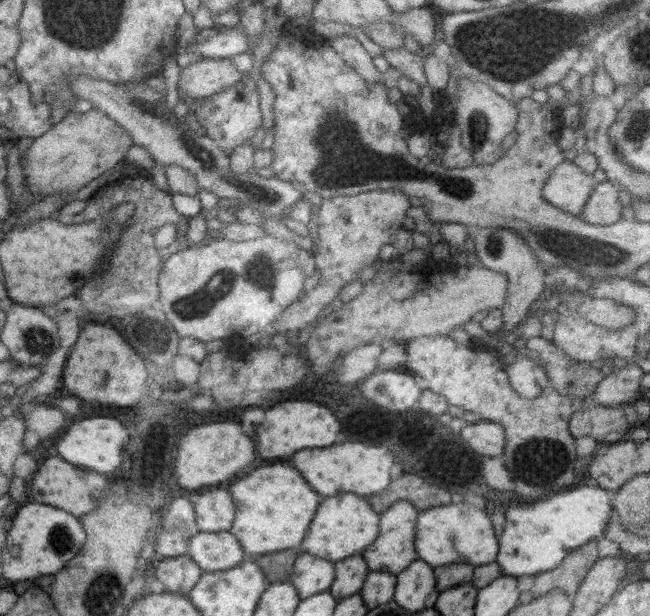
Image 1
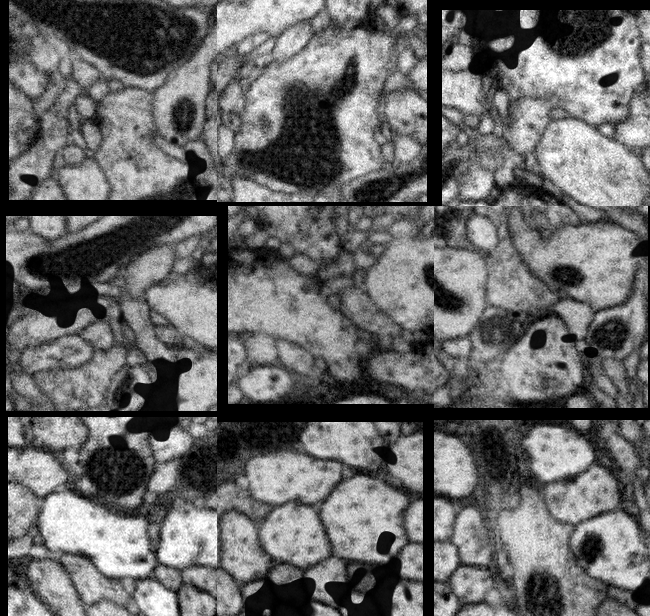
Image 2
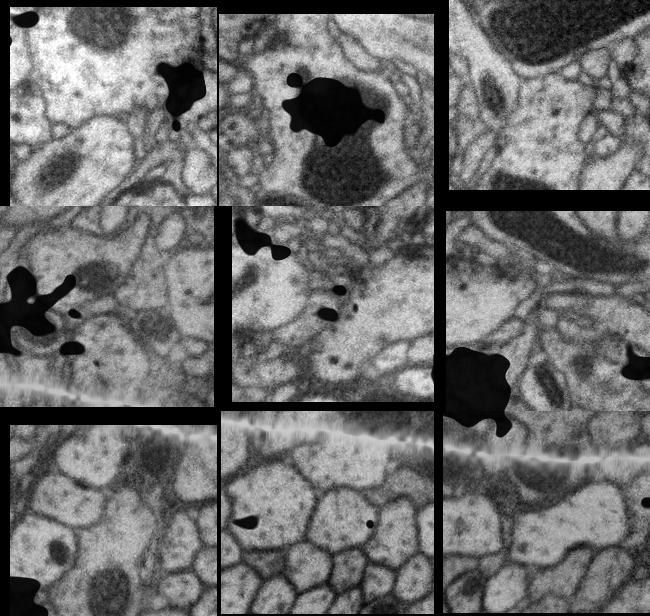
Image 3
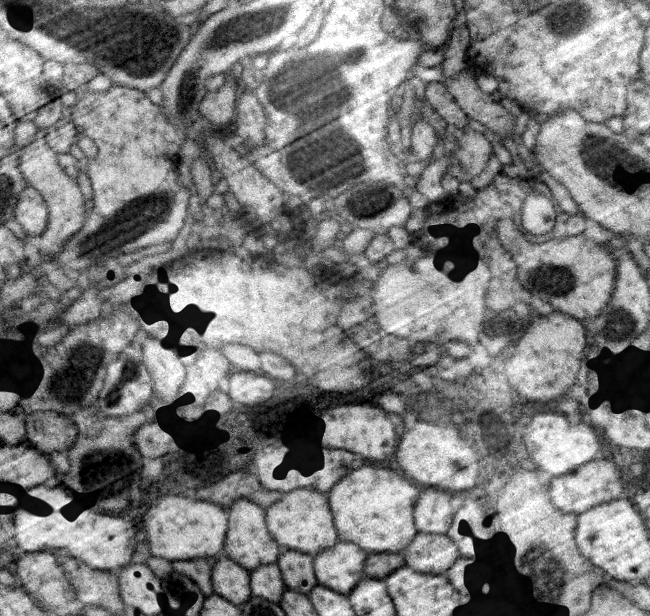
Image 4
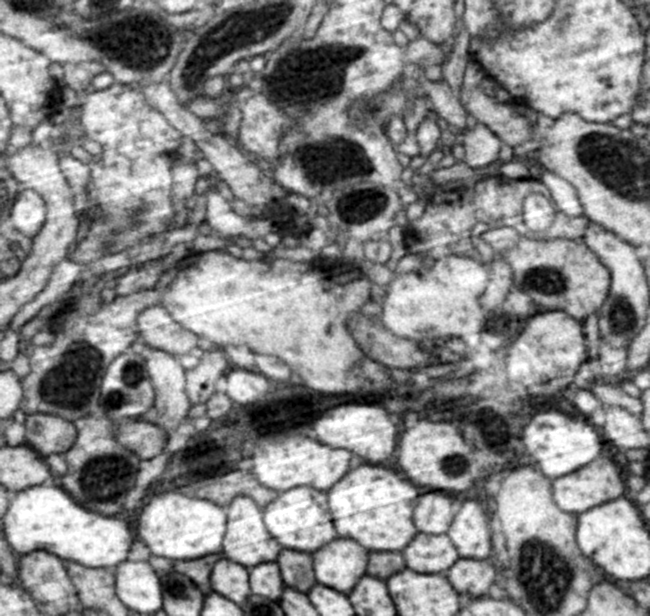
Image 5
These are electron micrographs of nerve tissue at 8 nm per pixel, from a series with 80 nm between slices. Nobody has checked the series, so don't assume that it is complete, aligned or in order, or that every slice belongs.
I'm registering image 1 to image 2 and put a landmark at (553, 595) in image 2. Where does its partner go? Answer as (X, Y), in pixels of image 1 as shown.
(96, 586)

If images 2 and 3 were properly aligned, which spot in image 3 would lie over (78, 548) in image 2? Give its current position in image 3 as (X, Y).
(580, 538)

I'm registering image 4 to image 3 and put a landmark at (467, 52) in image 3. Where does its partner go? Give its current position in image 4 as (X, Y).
(205, 67)

